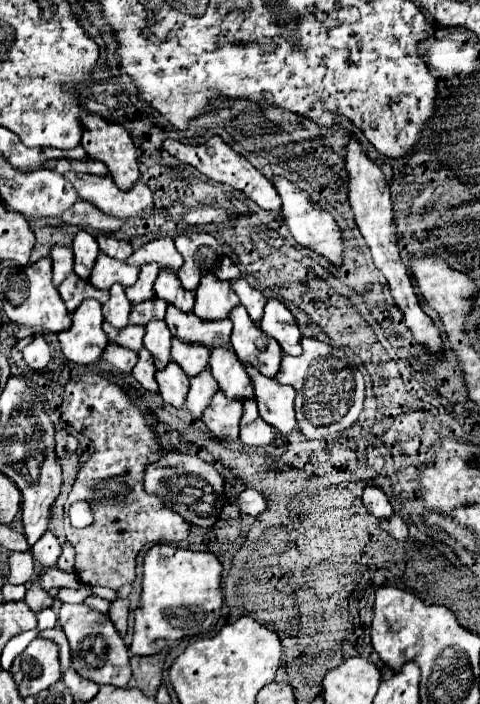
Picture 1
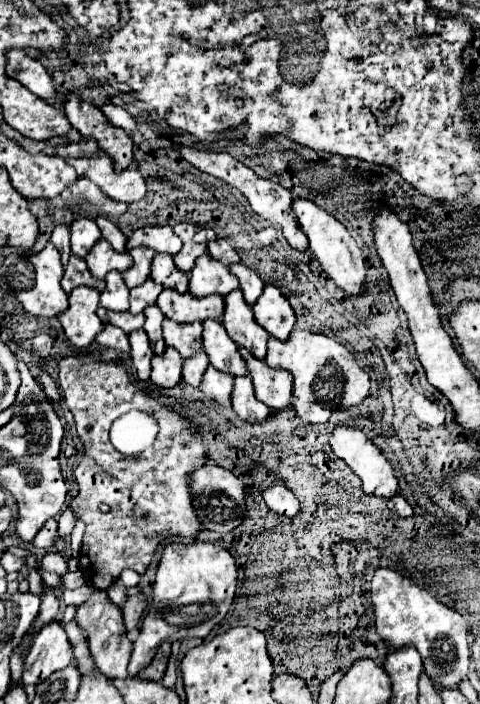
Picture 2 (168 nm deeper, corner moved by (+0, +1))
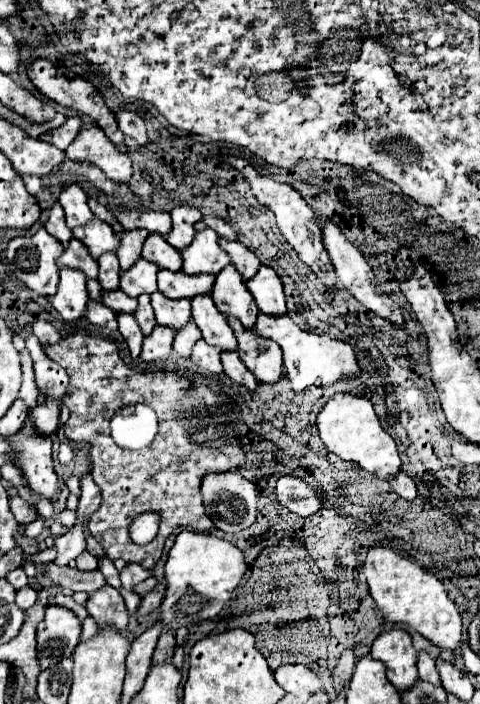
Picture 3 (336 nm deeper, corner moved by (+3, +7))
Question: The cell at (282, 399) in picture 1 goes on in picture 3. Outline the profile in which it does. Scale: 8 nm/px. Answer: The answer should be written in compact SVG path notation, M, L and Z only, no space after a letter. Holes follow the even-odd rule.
M229 321L237 337L237 353L245 367L255 375L259 383L275 385L283 377L283 353L281 347L273 341L265 341L257 333L247 333L239 321Z

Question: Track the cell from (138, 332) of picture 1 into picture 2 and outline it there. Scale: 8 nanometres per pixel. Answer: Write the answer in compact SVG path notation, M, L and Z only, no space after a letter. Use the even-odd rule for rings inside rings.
M108 311L108 319L110 319L112 325L118 325L126 333L142 327L142 323L144 323L144 315L142 313L132 315L130 311Z

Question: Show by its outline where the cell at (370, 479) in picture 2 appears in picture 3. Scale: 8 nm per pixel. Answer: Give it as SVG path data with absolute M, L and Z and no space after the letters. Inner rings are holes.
M335 393L327 399L325 407L317 415L317 429L327 451L343 457L345 461L357 463L377 479L389 479L401 471L401 459L395 441L383 431L377 413L367 397L355 393Z

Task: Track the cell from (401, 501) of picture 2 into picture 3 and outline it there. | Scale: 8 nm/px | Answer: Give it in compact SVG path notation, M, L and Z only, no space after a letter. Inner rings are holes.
M399 473L395 475L391 481L391 489L401 497L401 499L407 499L407 501L413 501L417 497L417 487L415 487L415 481L405 475L405 473Z

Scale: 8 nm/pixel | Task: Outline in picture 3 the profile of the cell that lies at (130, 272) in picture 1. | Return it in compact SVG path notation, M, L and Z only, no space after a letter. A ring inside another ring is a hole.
M93 219L87 225L73 229L73 235L83 245L87 245L93 259L99 259L103 253L109 253L109 251L115 253L119 249L119 239L113 233L111 225L105 221L99 221L99 219Z

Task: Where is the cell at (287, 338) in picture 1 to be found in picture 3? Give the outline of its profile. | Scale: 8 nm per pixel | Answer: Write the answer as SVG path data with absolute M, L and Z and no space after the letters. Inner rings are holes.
M261 265L257 277L247 281L245 285L251 291L251 295L255 297L255 303L261 313L271 315L271 317L281 317L287 313L281 279L271 267Z

